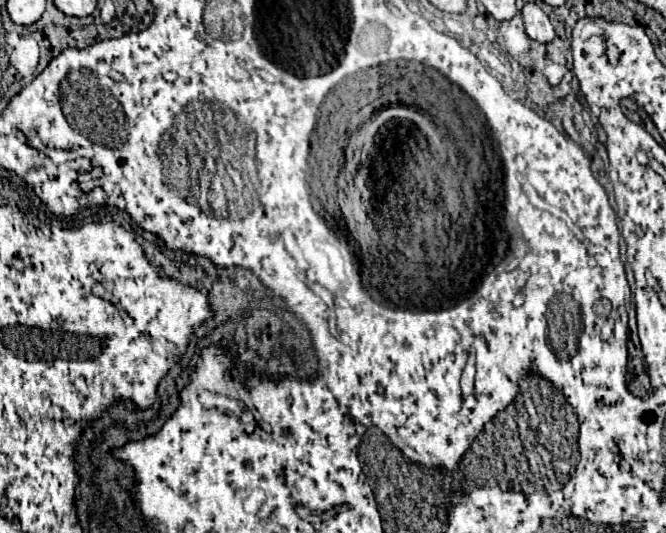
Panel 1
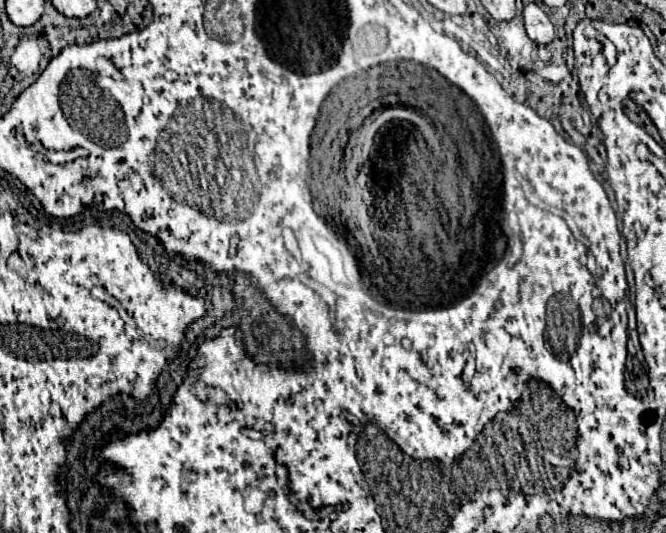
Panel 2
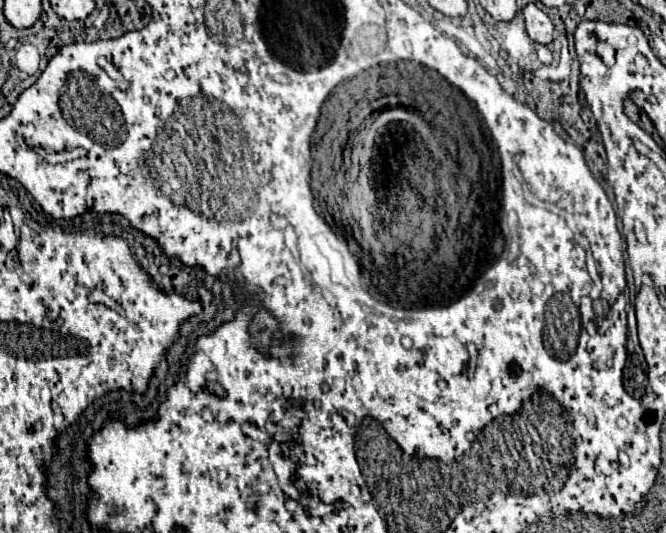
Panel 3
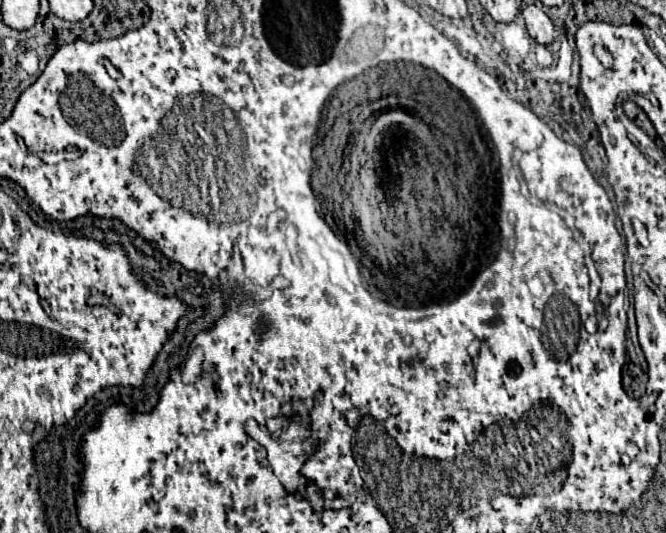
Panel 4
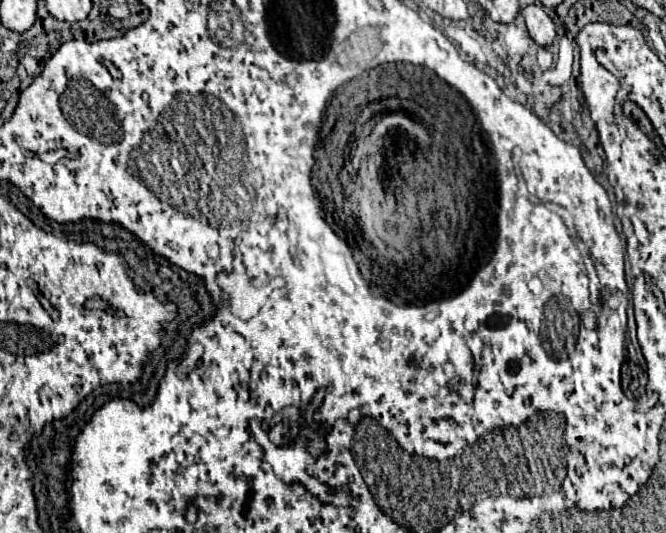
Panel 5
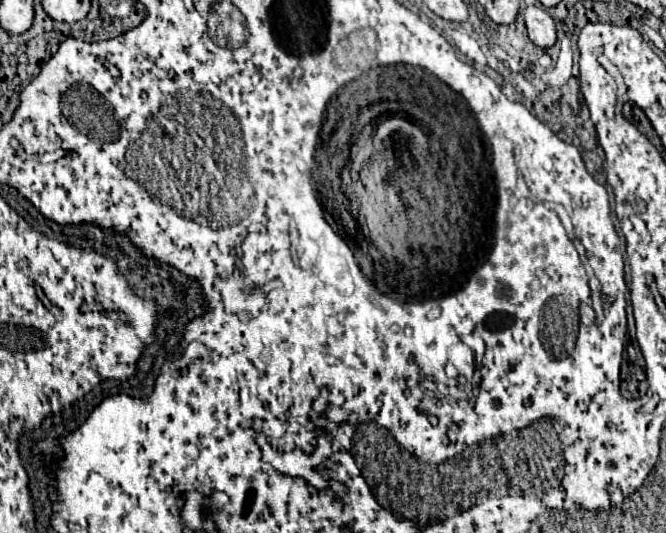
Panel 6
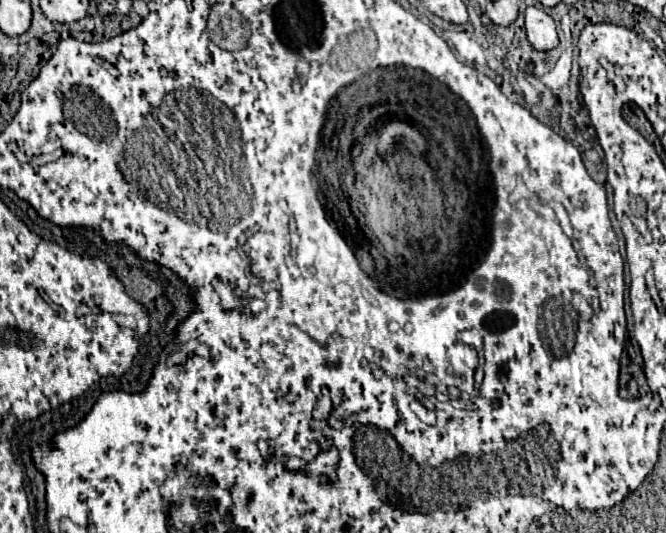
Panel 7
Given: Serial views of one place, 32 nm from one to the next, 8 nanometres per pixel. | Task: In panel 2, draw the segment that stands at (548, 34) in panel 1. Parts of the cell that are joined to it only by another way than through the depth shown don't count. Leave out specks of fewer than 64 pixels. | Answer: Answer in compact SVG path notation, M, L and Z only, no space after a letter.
M526 4L524 6L524 22L526 22L526 32L534 42L540 44L550 44L554 40L554 26L550 18L540 10L538 4Z

